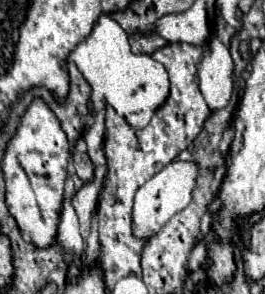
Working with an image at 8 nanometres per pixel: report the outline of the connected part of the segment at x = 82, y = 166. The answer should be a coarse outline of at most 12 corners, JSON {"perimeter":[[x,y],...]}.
{"perimeter":[[74,153],[74,171],[82,181],[92,179],[92,161]]}

